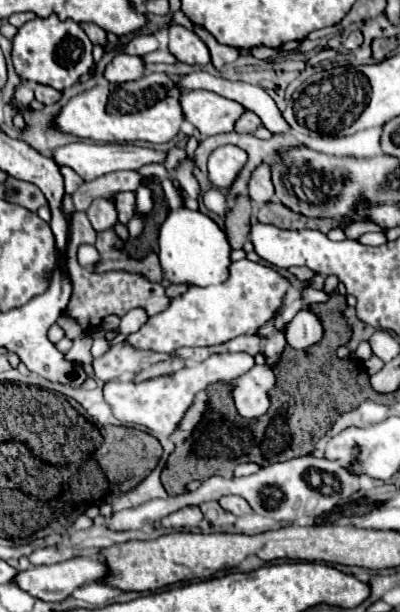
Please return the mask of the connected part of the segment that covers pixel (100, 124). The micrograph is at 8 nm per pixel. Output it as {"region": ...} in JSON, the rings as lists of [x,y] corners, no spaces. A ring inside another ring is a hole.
{"region":[[[149,73],[131,83],[119,85],[95,85],[93,89],[73,97],[59,113],[57,125],[61,131],[103,141],[103,143],[167,143],[179,135],[179,127],[185,121],[181,99],[183,89],[177,87],[177,77],[169,73]]]}

